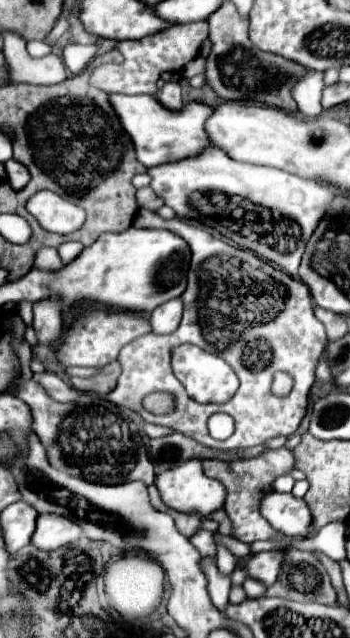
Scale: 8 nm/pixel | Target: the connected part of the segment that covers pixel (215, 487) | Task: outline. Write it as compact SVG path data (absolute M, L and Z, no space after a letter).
M190 459L190 463L182 463L170 471L162 471L154 479L156 487L160 489L162 501L182 513L198 513L202 521L210 517L210 513L218 511L224 507L226 501L226 487L220 481L212 481L206 475L202 475L202 461L200 459Z

